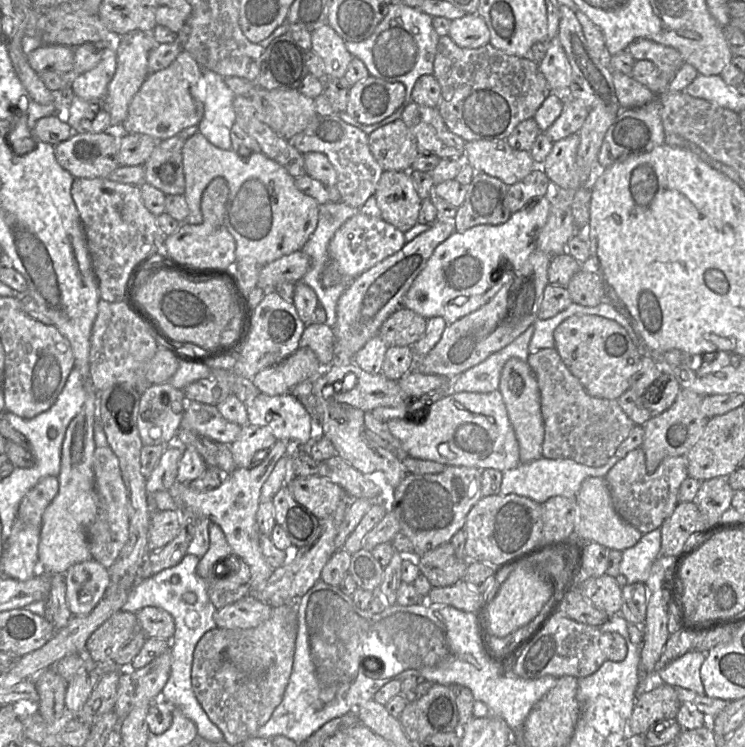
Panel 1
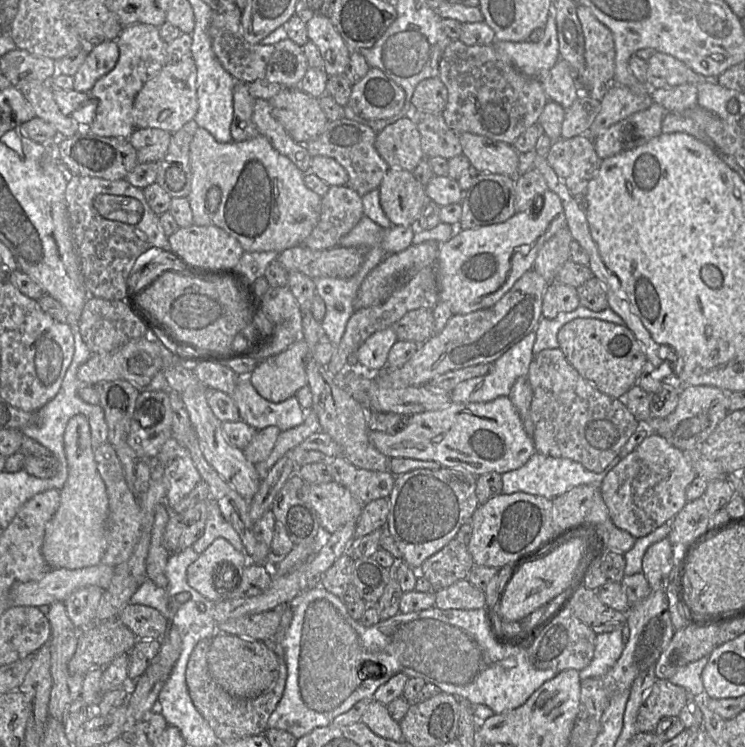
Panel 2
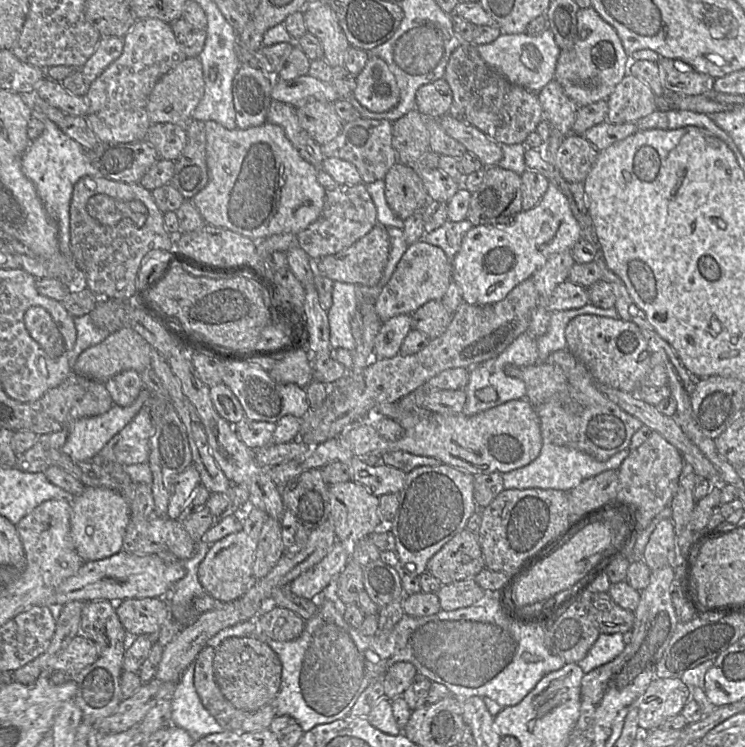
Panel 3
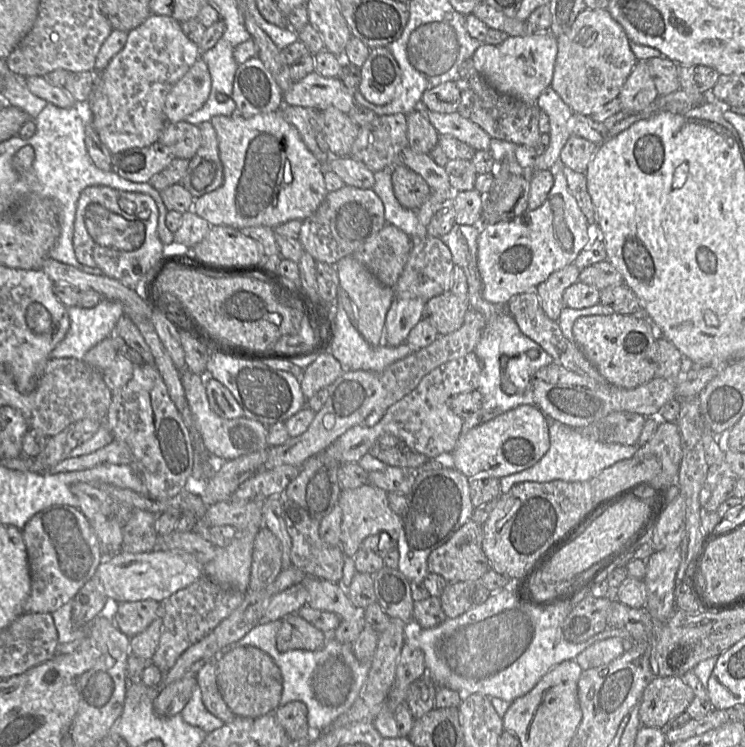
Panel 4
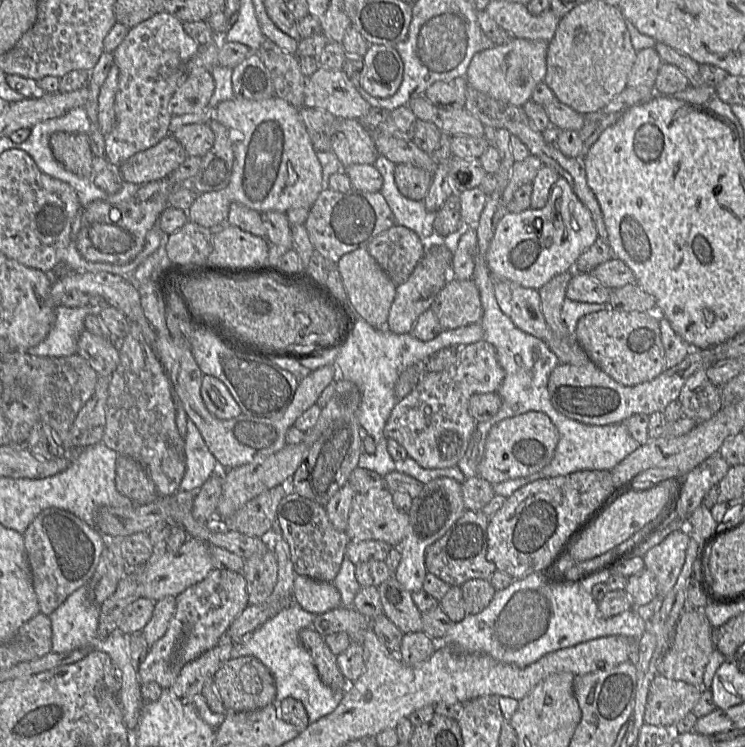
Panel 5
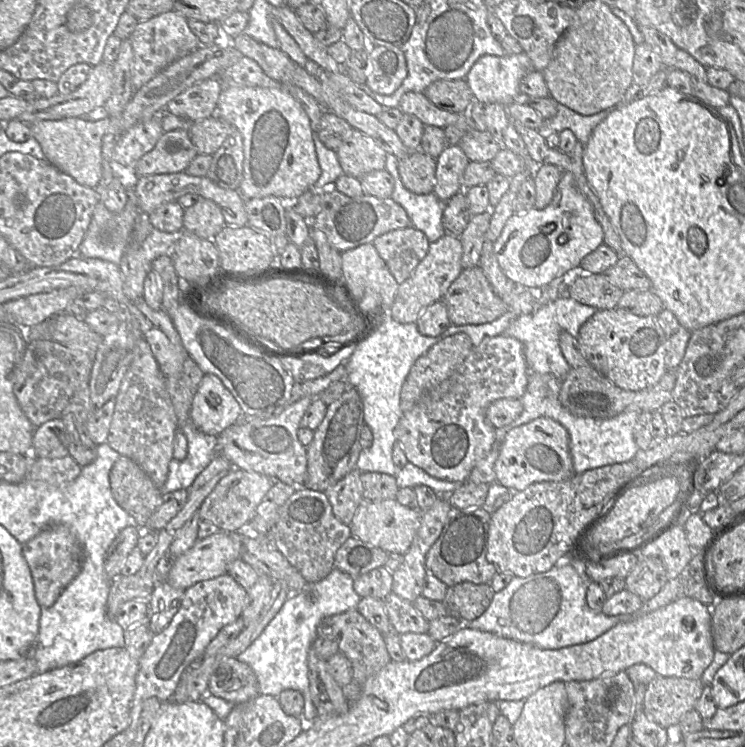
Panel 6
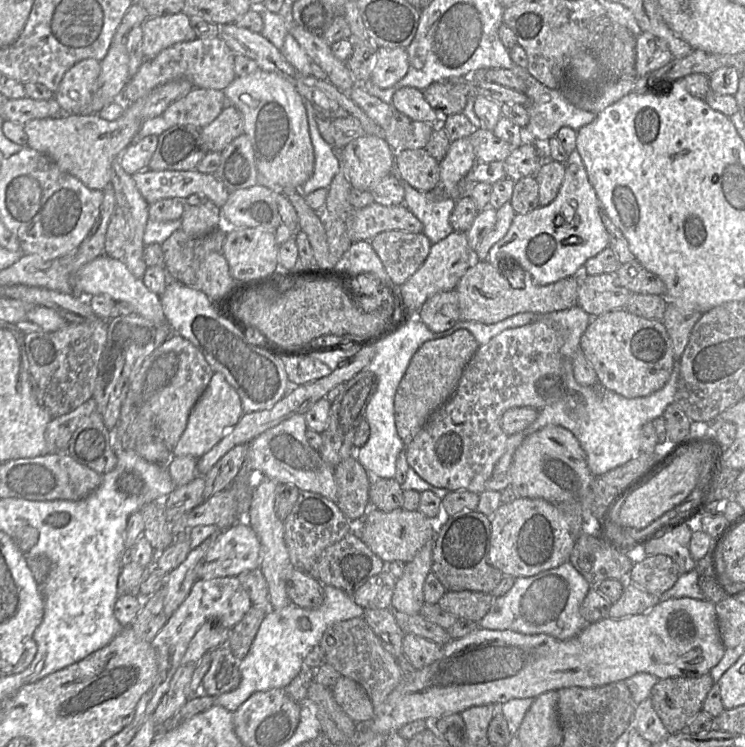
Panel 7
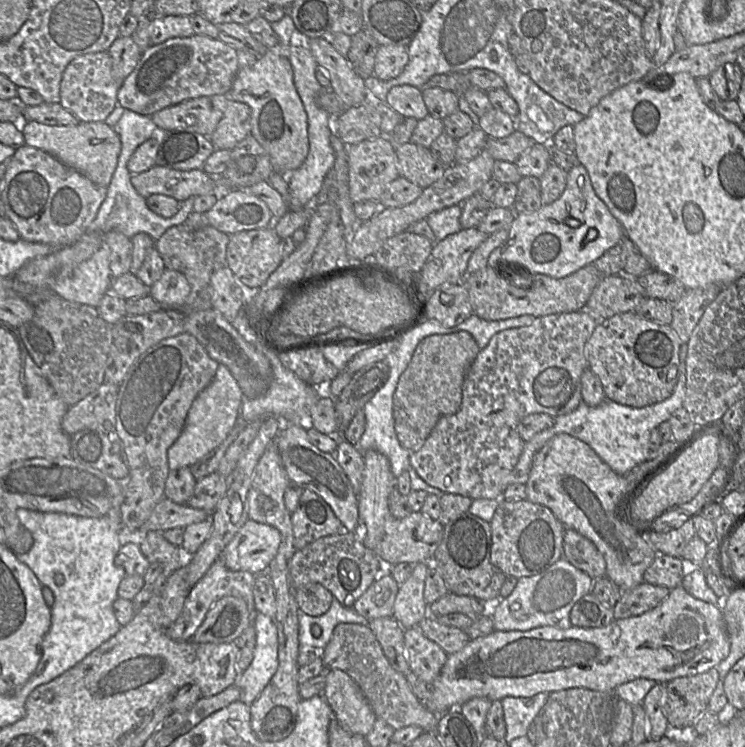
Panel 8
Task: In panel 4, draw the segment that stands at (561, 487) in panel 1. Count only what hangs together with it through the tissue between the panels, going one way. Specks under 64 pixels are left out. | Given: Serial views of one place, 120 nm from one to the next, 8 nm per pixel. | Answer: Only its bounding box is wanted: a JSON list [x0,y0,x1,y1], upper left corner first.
[500,418,638,493]

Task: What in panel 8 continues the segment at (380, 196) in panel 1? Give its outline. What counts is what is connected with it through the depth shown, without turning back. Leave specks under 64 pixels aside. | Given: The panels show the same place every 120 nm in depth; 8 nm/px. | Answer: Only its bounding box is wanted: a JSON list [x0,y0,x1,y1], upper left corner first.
[396,142,446,189]

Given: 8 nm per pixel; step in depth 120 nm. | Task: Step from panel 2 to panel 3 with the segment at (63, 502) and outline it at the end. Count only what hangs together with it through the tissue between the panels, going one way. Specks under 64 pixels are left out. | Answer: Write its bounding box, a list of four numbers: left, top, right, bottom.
[71,486,130,563]

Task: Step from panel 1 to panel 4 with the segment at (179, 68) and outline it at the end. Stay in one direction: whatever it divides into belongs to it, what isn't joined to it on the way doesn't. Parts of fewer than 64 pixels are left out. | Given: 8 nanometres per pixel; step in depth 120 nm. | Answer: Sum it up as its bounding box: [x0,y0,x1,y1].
[164,57,210,122]

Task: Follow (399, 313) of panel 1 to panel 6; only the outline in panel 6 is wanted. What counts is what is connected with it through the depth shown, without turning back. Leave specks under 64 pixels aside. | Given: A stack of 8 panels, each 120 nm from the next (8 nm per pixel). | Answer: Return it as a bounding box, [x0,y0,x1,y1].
[441,265,509,325]

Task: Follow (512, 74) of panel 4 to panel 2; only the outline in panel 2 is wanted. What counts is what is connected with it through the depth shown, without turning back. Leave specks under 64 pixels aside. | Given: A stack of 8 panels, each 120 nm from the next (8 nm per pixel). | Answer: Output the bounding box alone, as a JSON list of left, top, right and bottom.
[492,4,560,77]

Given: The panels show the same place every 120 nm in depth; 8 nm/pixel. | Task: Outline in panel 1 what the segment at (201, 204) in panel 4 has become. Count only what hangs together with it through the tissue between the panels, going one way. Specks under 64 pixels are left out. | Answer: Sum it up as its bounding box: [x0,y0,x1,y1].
[182,131,320,266]

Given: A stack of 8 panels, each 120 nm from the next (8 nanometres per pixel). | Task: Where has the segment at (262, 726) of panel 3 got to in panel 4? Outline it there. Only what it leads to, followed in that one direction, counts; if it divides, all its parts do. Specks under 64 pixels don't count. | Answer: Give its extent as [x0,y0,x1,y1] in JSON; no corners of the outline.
[196,660,236,723]

